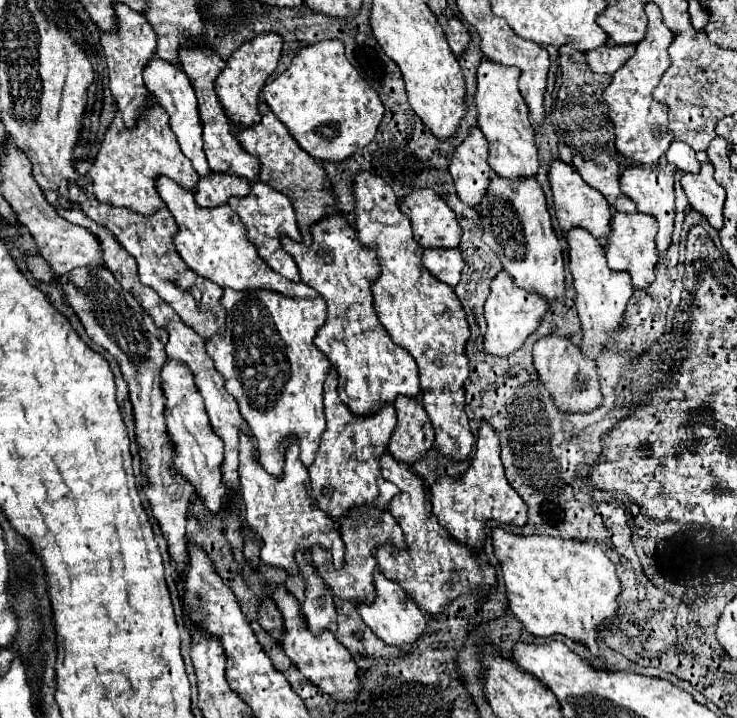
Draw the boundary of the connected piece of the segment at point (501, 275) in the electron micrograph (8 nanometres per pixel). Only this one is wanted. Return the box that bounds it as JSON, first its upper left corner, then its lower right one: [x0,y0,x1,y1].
[483,269,549,357]

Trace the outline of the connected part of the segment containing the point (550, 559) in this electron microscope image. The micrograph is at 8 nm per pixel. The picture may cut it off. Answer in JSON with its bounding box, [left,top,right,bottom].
[493,527,619,655]

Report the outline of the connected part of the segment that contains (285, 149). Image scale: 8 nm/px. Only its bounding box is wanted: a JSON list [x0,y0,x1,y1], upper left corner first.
[235,101,335,243]

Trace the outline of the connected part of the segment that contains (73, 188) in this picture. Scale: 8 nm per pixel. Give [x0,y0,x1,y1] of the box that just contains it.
[69,183,89,205]

